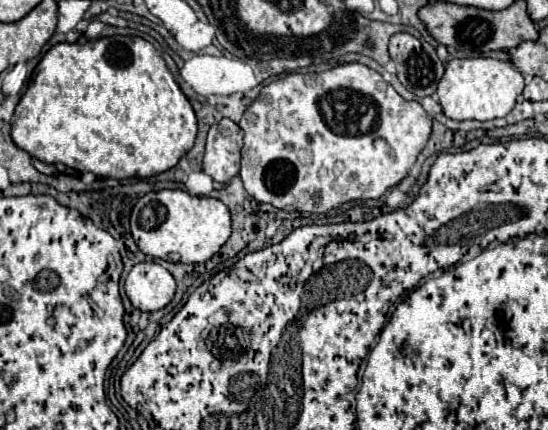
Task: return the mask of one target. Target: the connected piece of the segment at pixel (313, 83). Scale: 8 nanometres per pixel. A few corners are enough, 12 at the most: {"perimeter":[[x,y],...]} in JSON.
{"perimeter":[[361,63],[245,109],[245,191],[327,213],[401,183],[433,119]]}

